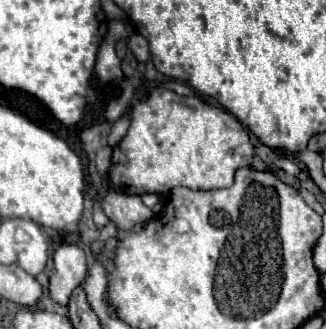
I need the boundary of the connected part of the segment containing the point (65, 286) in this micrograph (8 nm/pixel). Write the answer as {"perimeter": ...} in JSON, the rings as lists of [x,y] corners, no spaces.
{"perimeter":[[[60,244],[54,252],[54,276],[50,278],[50,296],[58,304],[68,304],[70,292],[86,278],[86,254],[76,244]]]}

